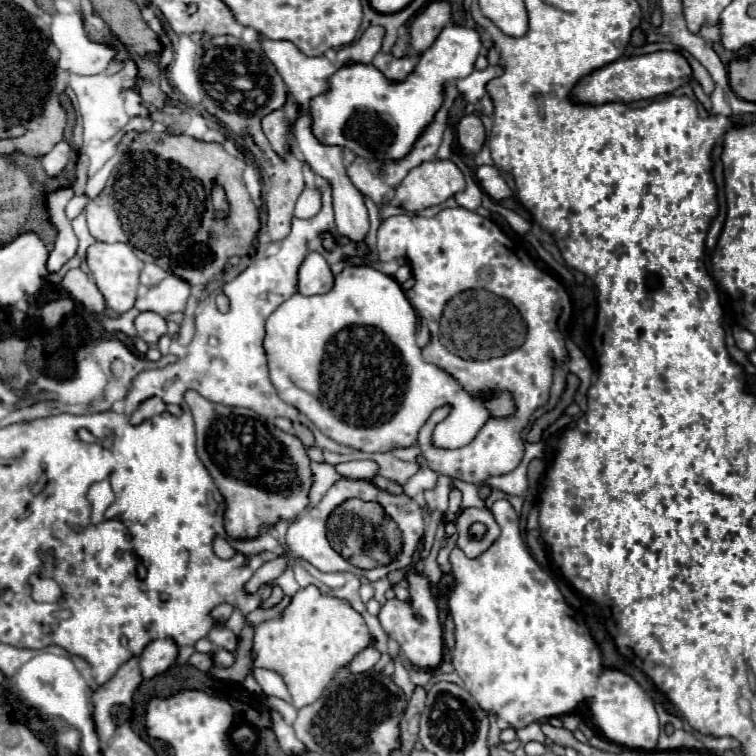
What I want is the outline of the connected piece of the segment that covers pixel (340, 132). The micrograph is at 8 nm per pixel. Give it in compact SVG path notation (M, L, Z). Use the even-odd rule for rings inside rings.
M450 24L440 32L436 42L426 52L420 54L416 68L400 82L390 80L372 64L360 64L360 62L344 64L328 80L328 90L310 100L312 134L328 146L346 148L356 158L376 158L376 162L396 162L396 158L406 158L408 150L412 150L412 142L416 142L416 138L424 134L428 122L432 122L436 110L440 110L444 102L444 84L468 76L474 70L474 62L480 50L482 50L482 42L478 30Z

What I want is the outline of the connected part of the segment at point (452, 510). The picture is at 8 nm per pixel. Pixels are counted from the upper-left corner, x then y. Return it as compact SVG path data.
M452 488L450 490L450 508L448 508L448 514L446 514L446 522L450 522L454 518L460 504L462 504L462 492L458 488Z

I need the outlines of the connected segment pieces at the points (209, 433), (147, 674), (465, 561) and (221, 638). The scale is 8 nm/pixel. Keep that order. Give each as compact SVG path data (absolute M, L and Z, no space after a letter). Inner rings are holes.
M188 390L186 404L192 410L196 424L196 452L206 470L210 472L214 484L226 500L224 528L232 540L252 540L262 534L264 528L274 526L280 520L296 520L310 506L310 488L314 484L310 458L306 446L298 436L278 430L272 422L260 418L254 410L248 408L230 408L222 404L208 402L198 392Z
M160 638L150 642L144 652L140 654L140 670L146 680L154 678L156 674L166 672L178 660L178 646L170 638Z
M506 498L496 500L490 510L502 528L500 538L484 554L472 560L458 546L450 552L452 574L456 578L448 596L448 608L456 626L451 663L464 680L466 690L486 712L494 712L516 730L526 728L540 718L570 714L578 704L588 704L590 722L604 738L634 750L654 750L660 726L652 698L646 696L630 676L616 674L602 664L600 650L588 626L576 618L576 612L566 604L552 576L540 568L524 544L518 528L518 514L512 504Z
M224 624L224 626L212 626L210 634L208 634L208 640L212 644L216 644L218 648L224 648L224 650L230 650L230 652L236 652L236 646L238 646L238 638L234 636L234 632Z

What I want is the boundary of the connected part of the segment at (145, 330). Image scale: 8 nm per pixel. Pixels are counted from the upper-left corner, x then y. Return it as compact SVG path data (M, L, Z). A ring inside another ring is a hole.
M148 310L144 314L138 314L136 320L134 320L134 324L136 324L138 336L144 342L148 342L150 346L154 346L158 342L158 338L168 332L164 316L160 316L160 314L148 314Z

